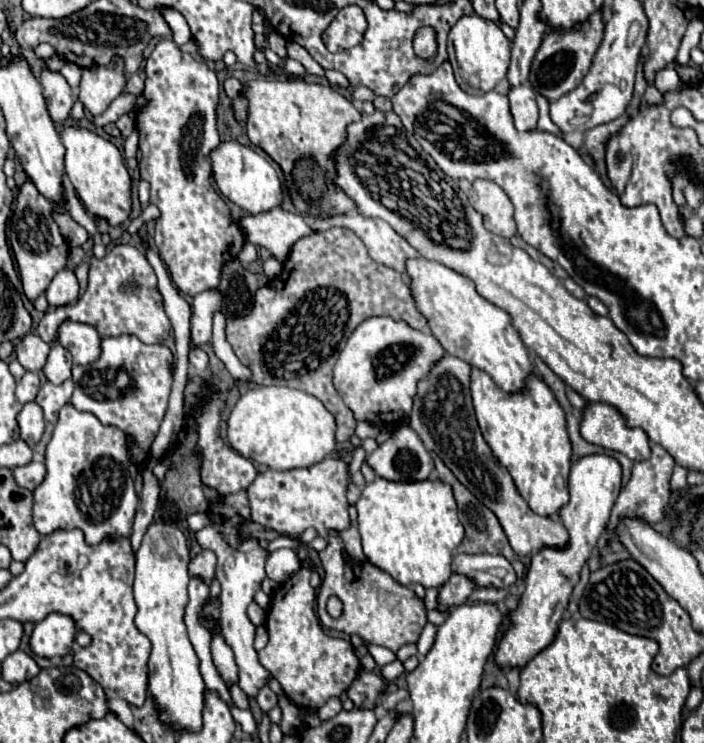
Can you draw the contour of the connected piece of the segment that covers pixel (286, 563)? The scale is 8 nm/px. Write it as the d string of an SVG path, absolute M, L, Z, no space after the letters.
M278 549L266 559L266 575L278 585L282 581L288 581L298 569L300 569L300 561L292 549Z

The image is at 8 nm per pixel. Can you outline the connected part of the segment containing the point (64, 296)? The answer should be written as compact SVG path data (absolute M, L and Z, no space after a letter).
M68 267L60 269L54 275L52 283L48 285L46 297L48 297L48 303L54 305L54 307L68 305L68 303L76 301L78 299L78 279L76 279L74 271L68 269Z

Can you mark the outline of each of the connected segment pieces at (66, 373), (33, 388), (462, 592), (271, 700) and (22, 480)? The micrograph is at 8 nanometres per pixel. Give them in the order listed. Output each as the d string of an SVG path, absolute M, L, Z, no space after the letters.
M54 345L50 349L48 361L46 361L44 369L42 369L44 375L48 377L50 383L60 385L62 381L70 379L70 369L72 369L72 357L70 357L70 353L62 345Z
M26 373L18 385L16 385L16 397L20 403L28 403L28 401L34 401L36 399L36 393L38 393L38 387L40 387L40 379L38 379L38 373Z
M452 573L450 579L442 585L442 591L438 595L440 609L450 609L450 607L462 605L472 591L474 591L474 581L470 581L470 577L462 577L460 573Z
M262 687L260 693L258 693L258 697L256 697L256 701L258 701L258 705L260 705L260 709L262 709L264 713L268 713L268 711L270 711L272 707L276 707L276 703L278 703L276 693L270 691L270 687Z
M32 461L32 463L28 463L28 465L14 467L12 473L14 473L14 481L18 481L20 487L32 491L32 489L38 487L38 485L42 483L42 479L44 479L44 463Z

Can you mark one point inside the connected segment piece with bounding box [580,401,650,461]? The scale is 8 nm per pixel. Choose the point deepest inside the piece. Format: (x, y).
(602, 425)

